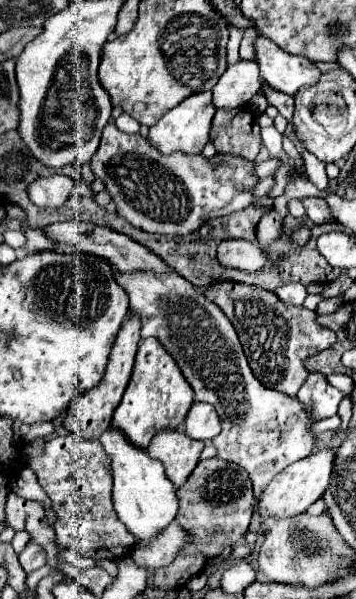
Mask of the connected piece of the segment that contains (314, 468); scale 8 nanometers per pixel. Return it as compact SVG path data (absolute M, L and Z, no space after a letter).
M323 449L319 453L313 453L309 457L303 457L295 463L291 463L279 475L275 475L275 479L267 485L267 489L263 491L261 501L259 501L259 511L263 515L275 515L275 517L291 517L291 515L307 511L307 507L313 501L317 501L323 495L323 491L327 489L327 483L333 473L333 465L335 465L333 449Z

